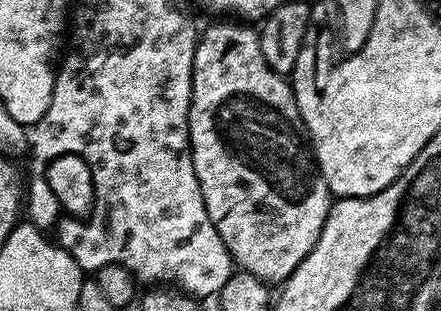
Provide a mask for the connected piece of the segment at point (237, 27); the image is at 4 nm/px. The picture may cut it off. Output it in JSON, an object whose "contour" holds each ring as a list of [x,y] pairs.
{"contour":[[[215,20],[204,34],[202,31],[198,35],[193,56],[189,120],[191,159],[197,172],[197,180],[201,184],[205,208],[209,212],[209,220],[213,220],[213,228],[217,228],[221,240],[225,240],[225,248],[231,253],[232,263],[240,271],[257,276],[268,284],[286,282],[288,276],[301,264],[301,260],[305,260],[305,256],[309,256],[309,252],[317,244],[327,213],[331,210],[333,195],[319,174],[319,163],[315,160],[314,150],[311,149],[311,139],[301,120],[295,94],[291,91],[291,83],[284,75],[273,72],[273,68],[269,68],[269,64],[265,62],[265,55],[261,52],[259,43],[259,31],[254,25],[244,24],[239,20]]]}

